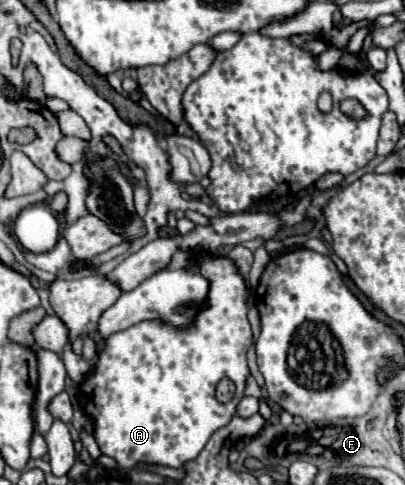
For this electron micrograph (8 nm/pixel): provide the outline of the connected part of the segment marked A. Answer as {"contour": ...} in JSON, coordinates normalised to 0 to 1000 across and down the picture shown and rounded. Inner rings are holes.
{"contour":[[[501,524],[496,561],[521,581],[516,619],[467,676],[437,680],[417,668],[373,660],[274,689],[259,726],[244,734],[240,759],[225,779],[200,792],[200,833],[235,866],[235,907],[244,928],[284,944],[299,965],[328,965],[338,953],[447,965],[457,953],[486,944],[516,899],[580,858],[580,837],[600,821],[605,779],[615,771],[610,722],[625,705],[610,660],[620,635],[615,602],[585,548],[560,532]],[[556,775],[580,792],[580,816],[560,833],[531,825],[531,796]]]}

